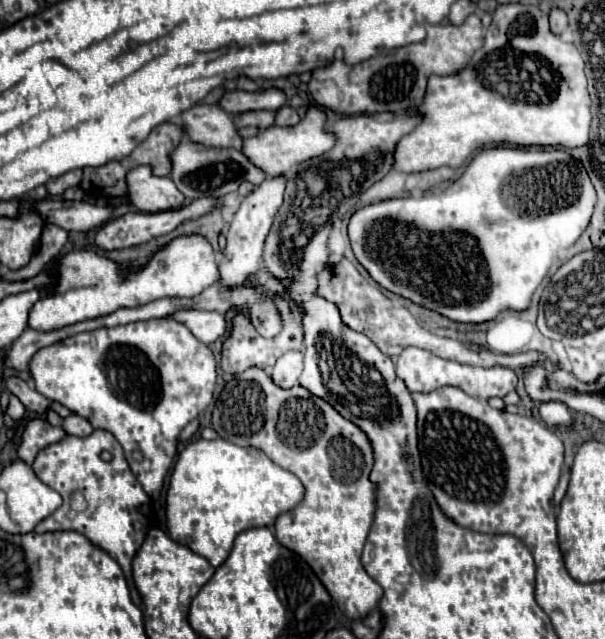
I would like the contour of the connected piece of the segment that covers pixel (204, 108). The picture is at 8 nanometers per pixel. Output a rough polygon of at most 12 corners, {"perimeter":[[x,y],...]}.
{"perimeter":[[218,105],[182,113],[186,135],[202,145],[242,149],[232,117]]}

